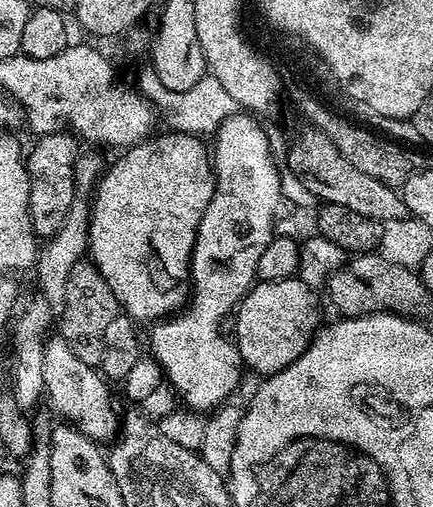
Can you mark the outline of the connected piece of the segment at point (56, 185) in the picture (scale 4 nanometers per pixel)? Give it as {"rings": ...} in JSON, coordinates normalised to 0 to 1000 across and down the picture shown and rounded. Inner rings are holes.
{"rings":[[[155,258],[118,260],[92,268],[58,310],[62,347],[69,351],[67,420],[74,456],[95,471],[111,471],[134,456],[176,391],[169,341],[182,308],[180,276]]]}

